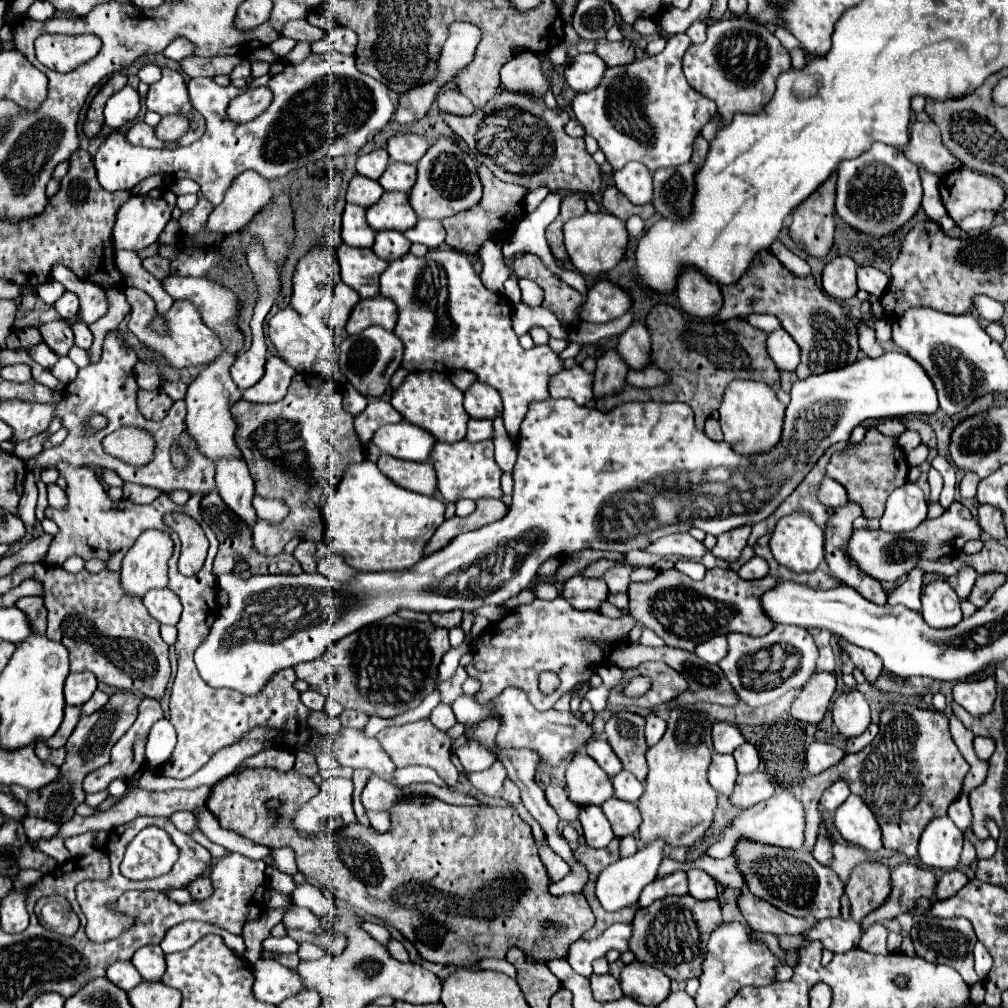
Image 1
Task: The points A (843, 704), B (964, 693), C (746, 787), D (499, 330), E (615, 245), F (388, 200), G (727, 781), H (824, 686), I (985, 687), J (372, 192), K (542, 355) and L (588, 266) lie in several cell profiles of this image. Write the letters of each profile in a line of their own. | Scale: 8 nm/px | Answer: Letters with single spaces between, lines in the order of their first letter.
A
B I
C
D K
E L
F
G
H
J

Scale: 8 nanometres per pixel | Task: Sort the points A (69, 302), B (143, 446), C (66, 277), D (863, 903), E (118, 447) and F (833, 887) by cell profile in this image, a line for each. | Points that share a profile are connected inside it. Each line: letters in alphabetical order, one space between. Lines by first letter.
A
B E
C
D
F

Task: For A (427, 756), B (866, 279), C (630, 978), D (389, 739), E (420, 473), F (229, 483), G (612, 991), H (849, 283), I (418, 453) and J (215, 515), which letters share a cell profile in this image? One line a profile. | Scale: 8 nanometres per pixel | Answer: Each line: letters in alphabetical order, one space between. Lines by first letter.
A D
B
C
E
F
G
H
I
J

